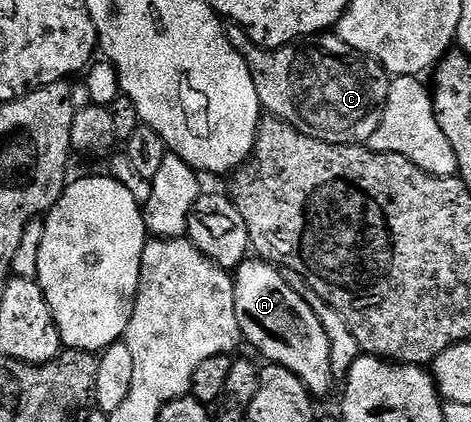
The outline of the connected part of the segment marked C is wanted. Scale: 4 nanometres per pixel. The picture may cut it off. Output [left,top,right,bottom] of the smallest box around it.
[227,25,390,146]

